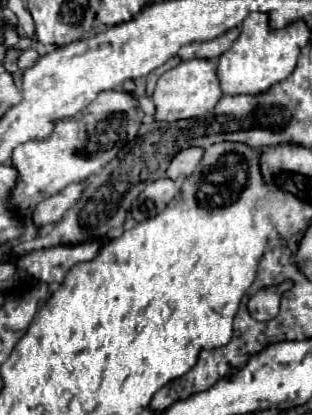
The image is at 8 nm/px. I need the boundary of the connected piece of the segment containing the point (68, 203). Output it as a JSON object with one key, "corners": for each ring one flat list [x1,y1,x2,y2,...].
{"corners":[[71,184,71,186,63,188,59,194,41,200,33,210,33,224,37,228,55,224,79,200,79,196,81,196,81,186]]}

